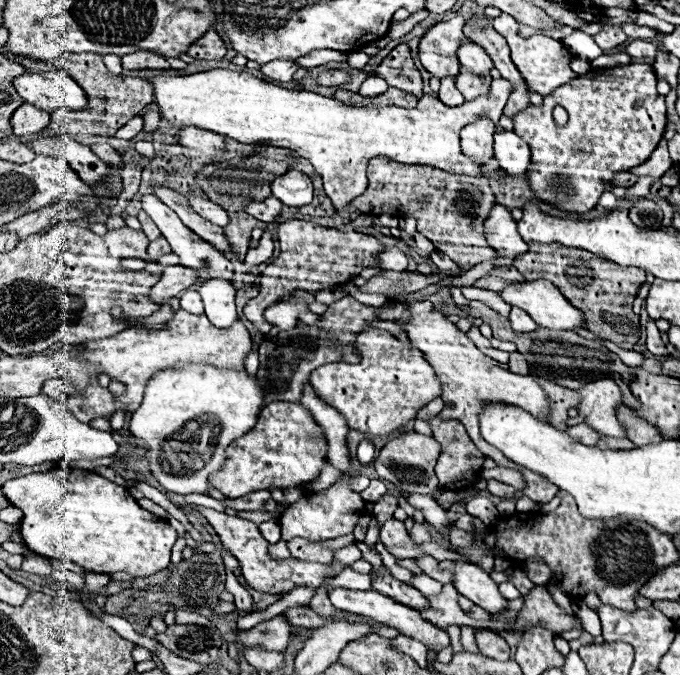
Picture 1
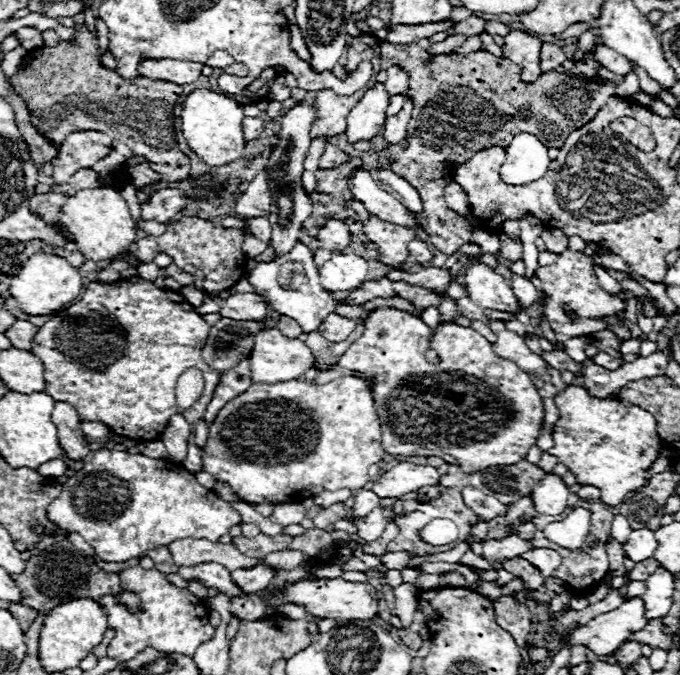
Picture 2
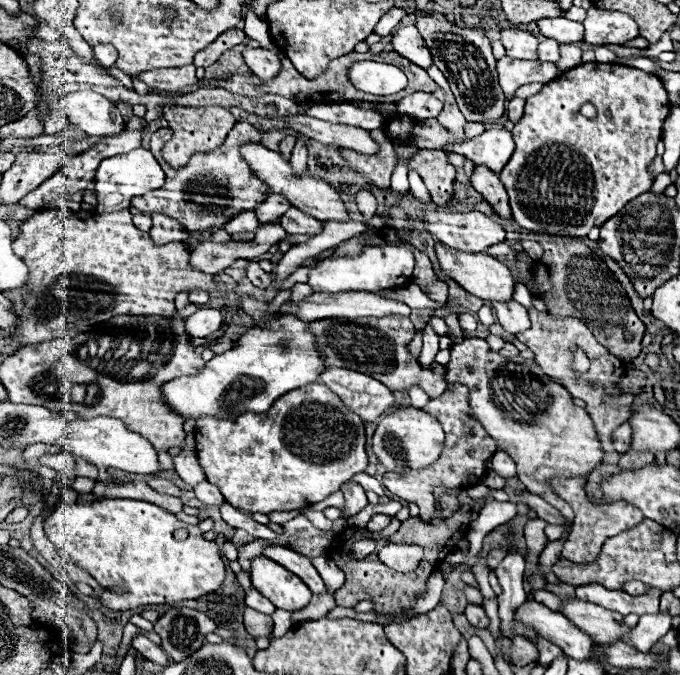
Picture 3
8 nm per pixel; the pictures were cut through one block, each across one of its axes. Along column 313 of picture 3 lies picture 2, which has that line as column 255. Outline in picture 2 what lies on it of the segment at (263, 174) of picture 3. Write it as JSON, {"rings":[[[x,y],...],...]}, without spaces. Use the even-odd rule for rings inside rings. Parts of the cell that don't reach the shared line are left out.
{"rings":[[[264,170],[254,176],[254,180],[248,184],[246,192],[236,202],[236,214],[242,218],[252,216],[268,216],[272,204],[272,194],[268,188],[268,180]]]}

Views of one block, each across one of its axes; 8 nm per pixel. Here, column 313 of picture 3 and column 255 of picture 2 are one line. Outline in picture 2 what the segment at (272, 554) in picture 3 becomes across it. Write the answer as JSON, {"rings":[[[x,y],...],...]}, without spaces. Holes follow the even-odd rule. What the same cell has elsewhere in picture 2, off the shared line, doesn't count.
{"rings":[[[258,562],[254,568],[238,568],[232,572],[232,580],[246,594],[254,594],[258,590],[264,590],[272,582],[274,576],[276,576],[276,570],[264,562]]]}

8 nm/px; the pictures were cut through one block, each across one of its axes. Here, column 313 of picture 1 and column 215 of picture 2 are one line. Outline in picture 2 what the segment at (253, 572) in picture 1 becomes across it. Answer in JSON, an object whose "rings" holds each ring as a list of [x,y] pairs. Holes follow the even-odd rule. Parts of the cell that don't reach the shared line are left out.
{"rings":[[[196,564],[196,566],[180,566],[178,572],[184,580],[198,580],[208,588],[218,588],[228,596],[246,596],[238,586],[234,586],[230,578],[230,570],[222,564]]]}

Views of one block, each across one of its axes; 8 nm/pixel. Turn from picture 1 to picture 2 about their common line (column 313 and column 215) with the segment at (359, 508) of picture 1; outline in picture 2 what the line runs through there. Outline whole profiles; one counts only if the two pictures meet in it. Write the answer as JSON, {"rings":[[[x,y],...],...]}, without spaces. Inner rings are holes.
{"rings":[[[66,402],[54,404],[52,422],[58,428],[58,442],[66,456],[82,460],[84,468],[70,476],[68,482],[62,484],[60,496],[50,502],[48,518],[58,526],[58,534],[42,536],[40,546],[52,546],[58,542],[58,536],[66,538],[76,532],[102,560],[126,562],[144,550],[166,546],[188,536],[216,542],[230,526],[242,522],[228,502],[200,486],[194,474],[180,464],[120,450],[90,450],[82,428],[78,428],[78,420],[80,416],[74,406]],[[106,476],[110,476],[110,480],[106,480]]]}

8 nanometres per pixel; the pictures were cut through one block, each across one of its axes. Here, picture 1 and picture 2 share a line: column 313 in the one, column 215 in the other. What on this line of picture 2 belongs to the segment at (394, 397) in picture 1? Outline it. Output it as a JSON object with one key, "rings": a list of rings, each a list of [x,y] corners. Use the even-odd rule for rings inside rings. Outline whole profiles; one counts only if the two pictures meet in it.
{"rings":[[[118,280],[112,284],[90,282],[82,292],[80,300],[72,306],[54,312],[54,316],[38,328],[32,338],[30,352],[38,356],[44,364],[44,380],[50,396],[56,402],[72,404],[82,420],[100,420],[112,428],[116,436],[128,436],[136,440],[158,440],[172,414],[182,414],[190,424],[204,416],[204,410],[218,386],[220,374],[214,372],[202,358],[202,348],[210,326],[188,302],[174,302],[172,298],[182,298],[178,292],[162,290],[154,282]],[[198,368],[204,374],[204,392],[190,408],[180,410],[176,406],[174,386],[178,376],[188,370]]]}

